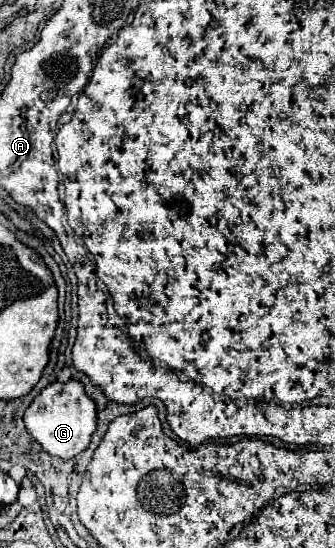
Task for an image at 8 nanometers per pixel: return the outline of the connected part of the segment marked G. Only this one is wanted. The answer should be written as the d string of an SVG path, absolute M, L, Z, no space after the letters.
M75 379L61 383L49 383L27 407L23 415L25 427L31 437L43 447L45 453L59 459L75 459L81 451L87 449L93 431L97 429L97 409L95 403L87 397L83 385Z

